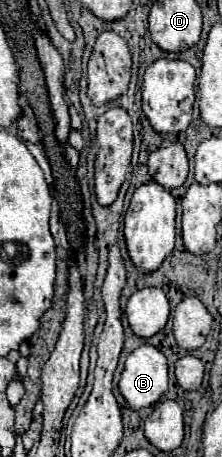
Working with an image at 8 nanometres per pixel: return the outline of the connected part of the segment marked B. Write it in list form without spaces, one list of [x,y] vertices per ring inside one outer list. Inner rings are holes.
[[[151,344],[135,348],[123,368],[119,390],[133,410],[151,406],[167,392],[167,358]]]

